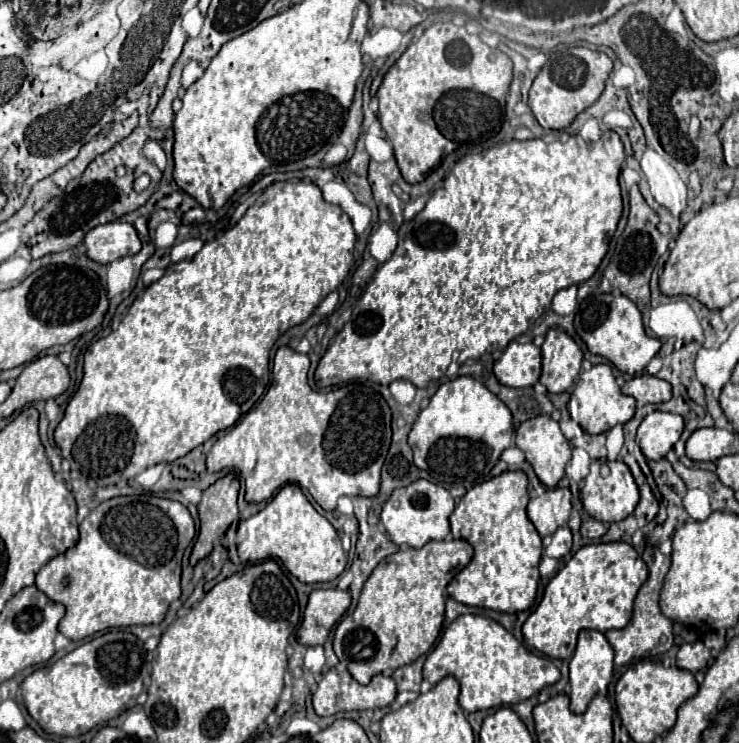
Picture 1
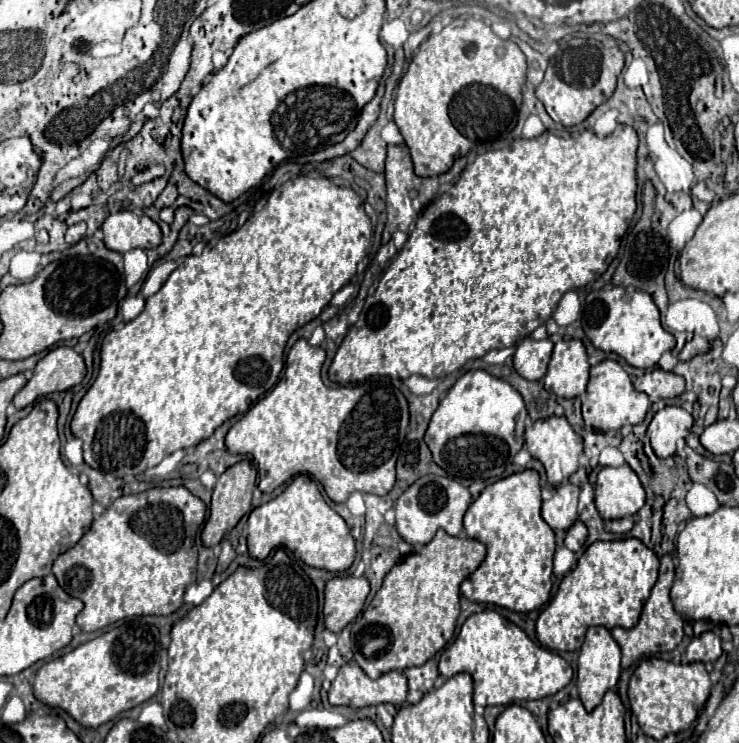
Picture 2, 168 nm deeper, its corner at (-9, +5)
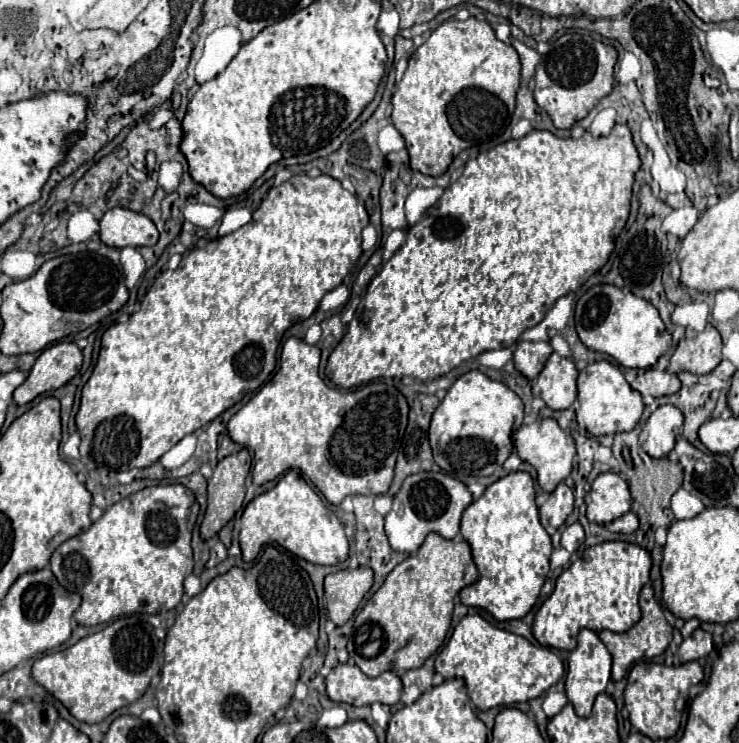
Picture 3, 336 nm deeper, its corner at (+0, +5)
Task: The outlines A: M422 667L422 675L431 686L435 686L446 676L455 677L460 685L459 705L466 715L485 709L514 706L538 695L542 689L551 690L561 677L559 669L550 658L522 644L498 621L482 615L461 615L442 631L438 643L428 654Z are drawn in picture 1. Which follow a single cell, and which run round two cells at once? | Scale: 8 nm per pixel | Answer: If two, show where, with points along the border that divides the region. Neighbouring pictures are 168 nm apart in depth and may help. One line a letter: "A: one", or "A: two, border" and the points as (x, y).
A: one

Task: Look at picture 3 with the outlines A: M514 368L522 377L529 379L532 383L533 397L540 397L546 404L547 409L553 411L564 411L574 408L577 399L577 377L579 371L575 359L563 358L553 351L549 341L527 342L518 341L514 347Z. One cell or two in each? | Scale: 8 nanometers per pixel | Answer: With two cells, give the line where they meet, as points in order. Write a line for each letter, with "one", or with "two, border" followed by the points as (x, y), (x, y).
A: two, border (553, 351), (542, 367), (531, 382)

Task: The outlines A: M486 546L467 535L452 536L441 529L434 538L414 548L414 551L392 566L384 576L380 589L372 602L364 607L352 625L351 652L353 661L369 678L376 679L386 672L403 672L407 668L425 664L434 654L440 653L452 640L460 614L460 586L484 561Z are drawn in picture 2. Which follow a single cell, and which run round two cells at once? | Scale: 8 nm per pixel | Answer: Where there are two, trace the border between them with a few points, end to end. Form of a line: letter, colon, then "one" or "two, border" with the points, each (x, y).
A: one

